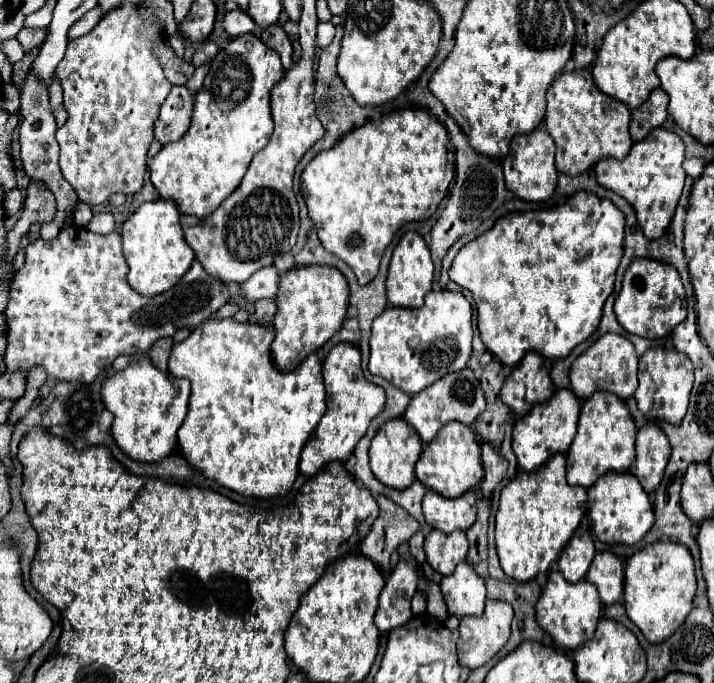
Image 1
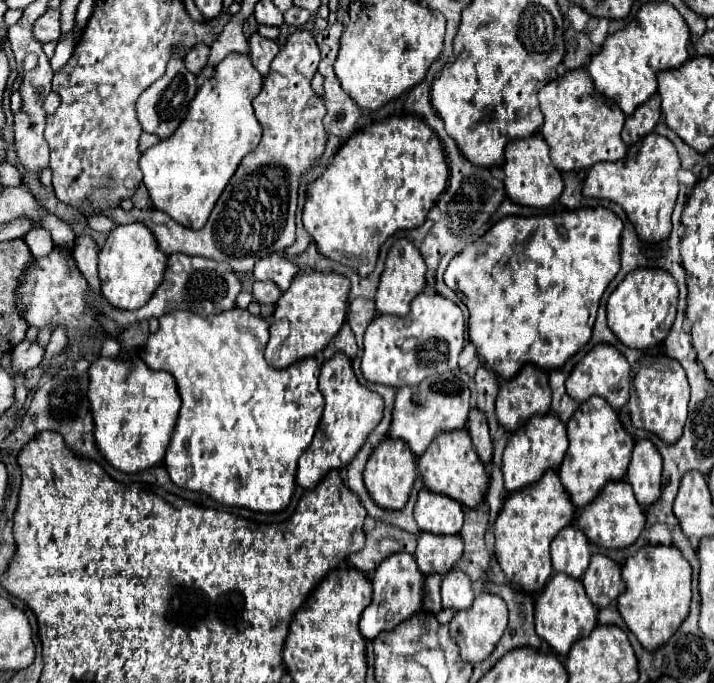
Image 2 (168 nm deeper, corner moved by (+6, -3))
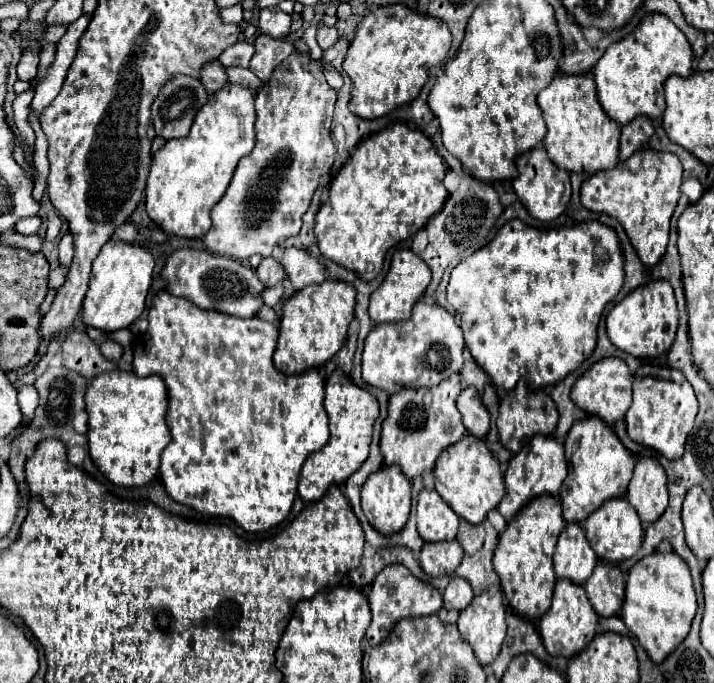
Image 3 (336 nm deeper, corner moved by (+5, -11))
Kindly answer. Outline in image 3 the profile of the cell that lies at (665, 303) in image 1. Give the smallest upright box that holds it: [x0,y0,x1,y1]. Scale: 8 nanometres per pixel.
[606,281,678,359]

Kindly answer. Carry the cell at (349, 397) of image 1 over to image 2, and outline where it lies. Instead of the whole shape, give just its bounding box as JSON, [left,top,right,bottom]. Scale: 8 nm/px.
[297,353,383,489]

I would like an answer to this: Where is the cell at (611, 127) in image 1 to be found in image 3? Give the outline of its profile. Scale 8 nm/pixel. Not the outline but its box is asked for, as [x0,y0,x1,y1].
[538,73,620,175]

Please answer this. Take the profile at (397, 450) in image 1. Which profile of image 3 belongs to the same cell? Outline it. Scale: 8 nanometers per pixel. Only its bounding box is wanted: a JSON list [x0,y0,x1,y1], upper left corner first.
[362,465,412,535]

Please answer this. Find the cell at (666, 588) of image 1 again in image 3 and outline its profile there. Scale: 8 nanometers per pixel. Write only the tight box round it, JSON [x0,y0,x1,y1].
[622,553,696,661]

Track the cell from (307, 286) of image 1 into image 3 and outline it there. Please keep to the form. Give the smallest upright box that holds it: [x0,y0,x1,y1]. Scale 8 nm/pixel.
[274,281,356,375]

